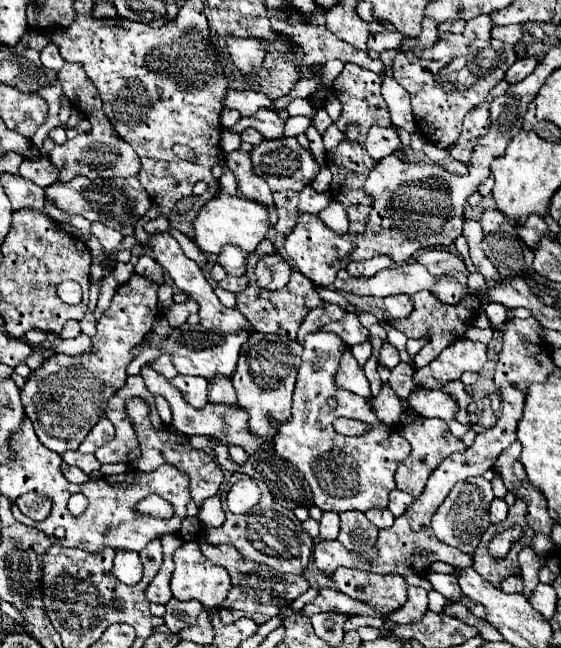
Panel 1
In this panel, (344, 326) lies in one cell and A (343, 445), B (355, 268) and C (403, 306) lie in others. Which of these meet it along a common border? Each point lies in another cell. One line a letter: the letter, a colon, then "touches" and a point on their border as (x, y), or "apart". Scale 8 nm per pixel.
A: touches (336, 335)
B: apart
C: apart

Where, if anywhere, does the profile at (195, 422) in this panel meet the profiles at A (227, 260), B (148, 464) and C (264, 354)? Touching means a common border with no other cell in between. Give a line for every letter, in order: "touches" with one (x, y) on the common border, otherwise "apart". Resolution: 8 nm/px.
A: apart
B: touches (177, 431)
C: touches (248, 424)

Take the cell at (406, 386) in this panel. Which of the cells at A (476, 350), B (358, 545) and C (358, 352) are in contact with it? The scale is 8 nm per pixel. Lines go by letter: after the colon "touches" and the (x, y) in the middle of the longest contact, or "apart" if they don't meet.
A: touches (413, 379)
B: apart
C: apart

